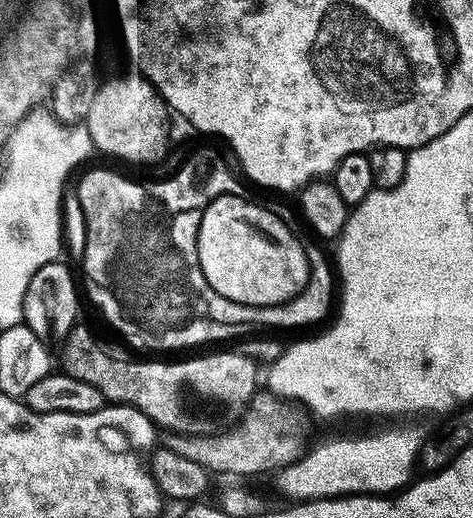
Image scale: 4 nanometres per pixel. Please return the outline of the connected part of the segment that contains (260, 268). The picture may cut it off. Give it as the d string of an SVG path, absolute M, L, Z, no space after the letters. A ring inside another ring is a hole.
M224 195L211 205L201 210L198 226L198 254L200 267L204 271L204 279L224 299L232 299L236 303L244 303L252 307L272 307L285 305L292 298L303 292L310 278L310 264L297 237L276 214L254 201L246 201L245 196Z

